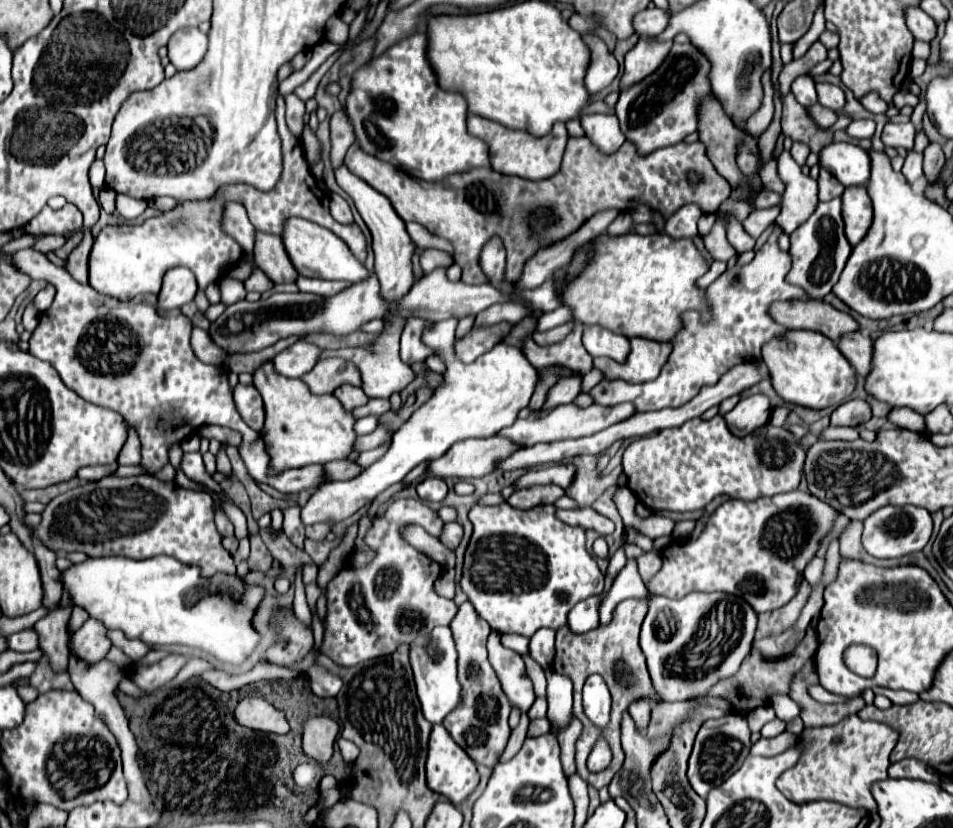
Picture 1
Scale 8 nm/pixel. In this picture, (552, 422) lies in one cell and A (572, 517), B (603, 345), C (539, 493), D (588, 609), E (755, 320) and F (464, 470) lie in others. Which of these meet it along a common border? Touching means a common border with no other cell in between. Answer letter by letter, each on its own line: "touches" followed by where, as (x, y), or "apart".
A: apart
B: apart
C: apart
D: apart
E: touches (617, 404)
F: touches (507, 439)

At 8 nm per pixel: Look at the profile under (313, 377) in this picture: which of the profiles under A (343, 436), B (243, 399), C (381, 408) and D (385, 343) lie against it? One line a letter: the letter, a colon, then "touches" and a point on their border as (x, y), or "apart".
A: touches (311, 391)
B: apart
C: apart
D: touches (343, 359)

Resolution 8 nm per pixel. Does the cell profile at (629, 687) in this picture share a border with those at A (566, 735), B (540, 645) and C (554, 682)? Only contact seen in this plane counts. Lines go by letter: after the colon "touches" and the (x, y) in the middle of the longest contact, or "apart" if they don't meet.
A: touches (576, 741)
B: touches (555, 648)
C: touches (572, 686)

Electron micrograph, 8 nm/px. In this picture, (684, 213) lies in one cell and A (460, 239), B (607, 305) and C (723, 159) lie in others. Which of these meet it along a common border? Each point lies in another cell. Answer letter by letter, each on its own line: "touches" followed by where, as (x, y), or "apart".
A: touches (685, 204)
B: touches (675, 237)
C: apart

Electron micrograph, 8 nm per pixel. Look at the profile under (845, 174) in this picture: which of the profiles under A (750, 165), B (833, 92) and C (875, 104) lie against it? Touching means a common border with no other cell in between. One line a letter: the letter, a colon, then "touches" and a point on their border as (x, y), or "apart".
A: apart
B: apart
C: apart

